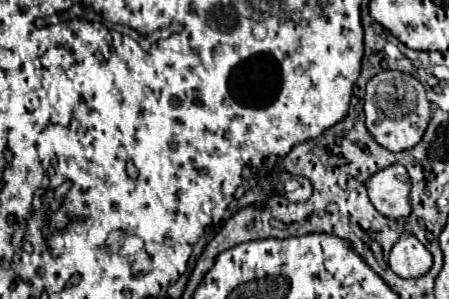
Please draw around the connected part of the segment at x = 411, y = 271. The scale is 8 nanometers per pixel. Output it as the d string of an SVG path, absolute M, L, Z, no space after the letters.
M401 235L389 253L389 265L399 277L421 277L431 269L433 259L415 235Z

